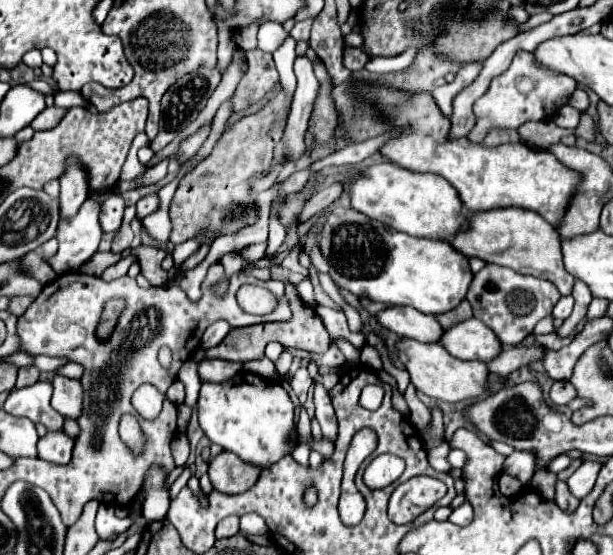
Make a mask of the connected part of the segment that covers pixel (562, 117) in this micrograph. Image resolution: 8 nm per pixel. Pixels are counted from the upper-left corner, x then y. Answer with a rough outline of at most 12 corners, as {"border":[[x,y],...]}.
{"border":[[562,106],[552,120],[562,128],[574,130],[580,112]]}

